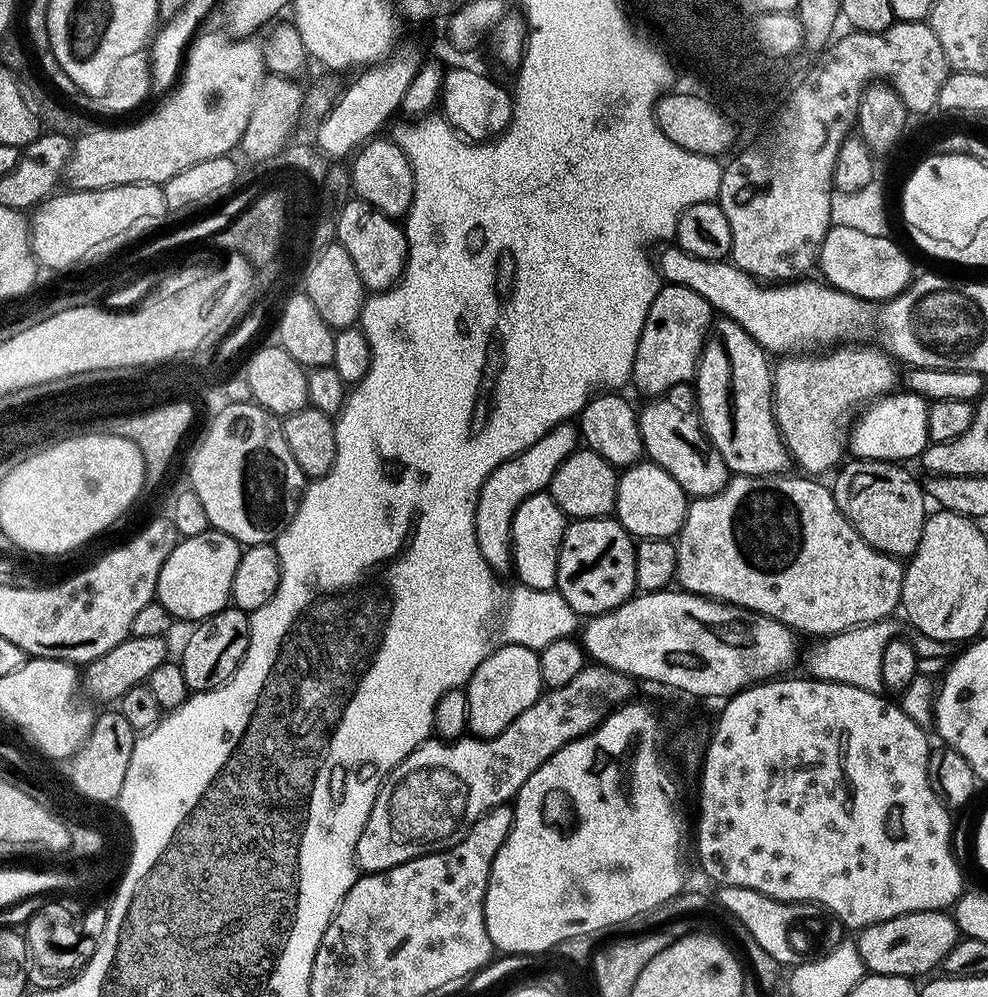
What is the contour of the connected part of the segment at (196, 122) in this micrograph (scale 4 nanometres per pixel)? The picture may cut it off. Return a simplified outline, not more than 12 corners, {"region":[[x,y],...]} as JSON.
{"region":[[201,31],[145,120],[75,137],[74,192],[163,186],[231,153],[264,49]]}

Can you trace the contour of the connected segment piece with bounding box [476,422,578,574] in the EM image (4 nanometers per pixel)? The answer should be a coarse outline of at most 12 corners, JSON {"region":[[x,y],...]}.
{"region":[[565,422],[486,478],[476,541],[493,572],[512,564],[512,523],[578,447]]}

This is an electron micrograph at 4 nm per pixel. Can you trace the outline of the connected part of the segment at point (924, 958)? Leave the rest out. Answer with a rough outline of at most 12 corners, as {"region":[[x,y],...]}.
{"region":[[947,911],[898,914],[855,933],[869,973],[935,973],[961,935]]}

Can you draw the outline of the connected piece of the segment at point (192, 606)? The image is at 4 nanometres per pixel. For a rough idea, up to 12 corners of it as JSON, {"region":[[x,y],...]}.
{"region":[[207,530],[177,543],[155,603],[177,621],[229,607],[242,546]]}

